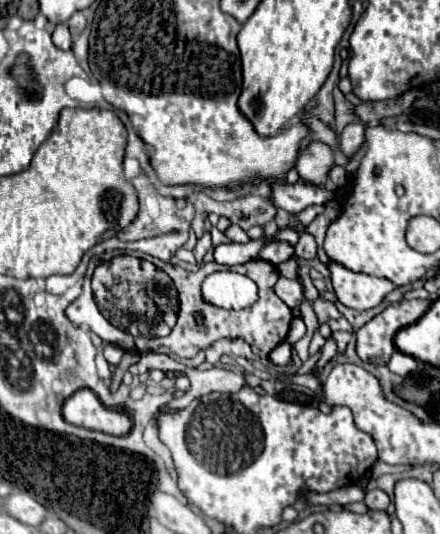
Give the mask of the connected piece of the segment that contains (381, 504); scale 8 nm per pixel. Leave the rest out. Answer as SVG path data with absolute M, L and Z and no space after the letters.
M374 489L374 491L366 491L364 503L366 503L370 509L384 511L384 509L390 505L390 497L388 497L388 493L384 493L382 489Z

